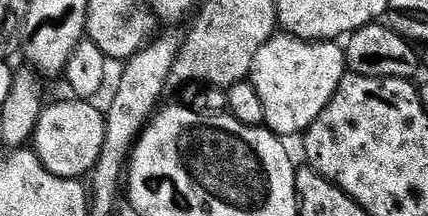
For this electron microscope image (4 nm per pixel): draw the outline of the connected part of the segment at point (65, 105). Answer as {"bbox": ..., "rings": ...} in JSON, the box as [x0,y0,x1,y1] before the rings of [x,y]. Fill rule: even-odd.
{"bbox":[31,100,106,179],"rings":[[[72,100],[46,105],[38,118],[31,139],[37,159],[60,178],[80,179],[92,171],[103,150],[106,131],[106,111],[93,100]],[[85,174],[85,175],[81,175]]]}

